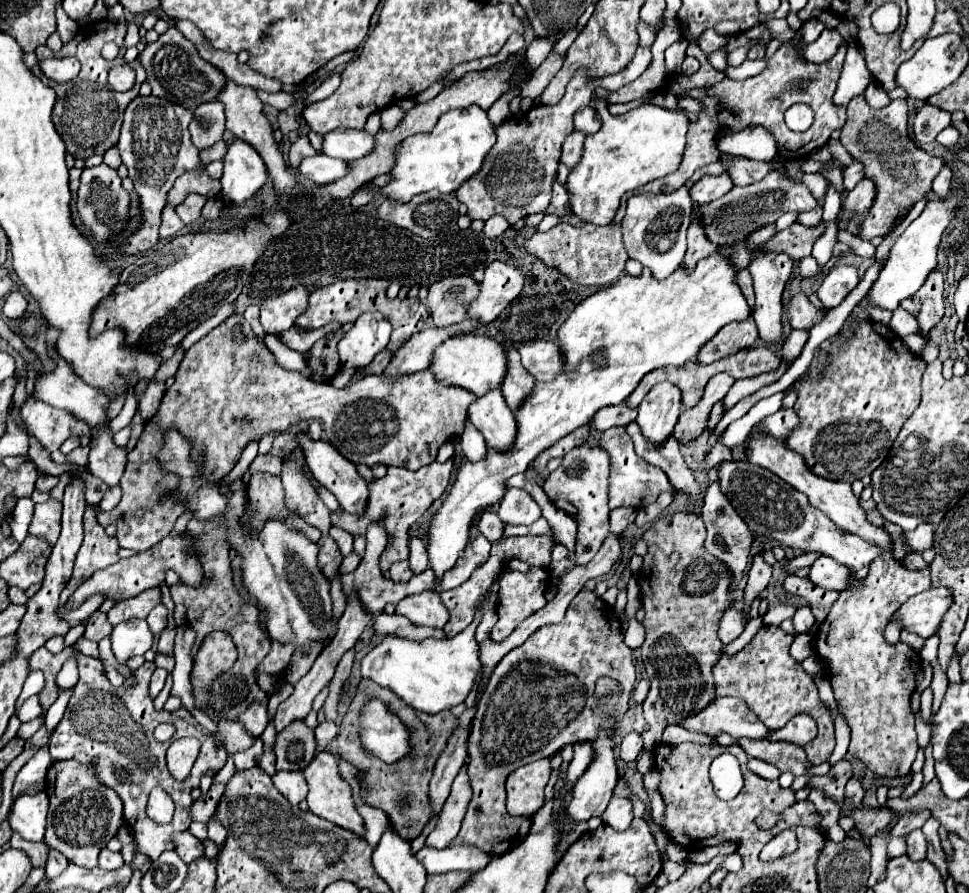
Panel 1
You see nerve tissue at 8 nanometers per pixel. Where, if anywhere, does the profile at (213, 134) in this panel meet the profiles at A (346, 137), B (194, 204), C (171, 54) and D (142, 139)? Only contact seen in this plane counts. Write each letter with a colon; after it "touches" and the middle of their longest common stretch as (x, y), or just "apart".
A: apart
B: apart
C: touches (205, 103)
D: touches (190, 134)

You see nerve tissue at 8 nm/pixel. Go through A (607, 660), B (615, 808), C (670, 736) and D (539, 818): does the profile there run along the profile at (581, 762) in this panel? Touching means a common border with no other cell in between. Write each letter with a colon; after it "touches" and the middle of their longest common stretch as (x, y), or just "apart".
A: touches (582, 741)
B: apart
C: apart
D: apart

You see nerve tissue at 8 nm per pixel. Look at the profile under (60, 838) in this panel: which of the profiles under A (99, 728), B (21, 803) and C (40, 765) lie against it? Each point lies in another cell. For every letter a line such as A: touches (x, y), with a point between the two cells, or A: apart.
A: touches (113, 790)
B: touches (47, 812)
C: touches (46, 772)

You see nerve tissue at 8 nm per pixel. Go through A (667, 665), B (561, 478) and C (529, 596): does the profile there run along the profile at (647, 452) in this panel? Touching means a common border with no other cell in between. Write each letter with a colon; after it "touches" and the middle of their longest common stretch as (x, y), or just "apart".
A: touches (692, 511)
B: apart
C: apart

